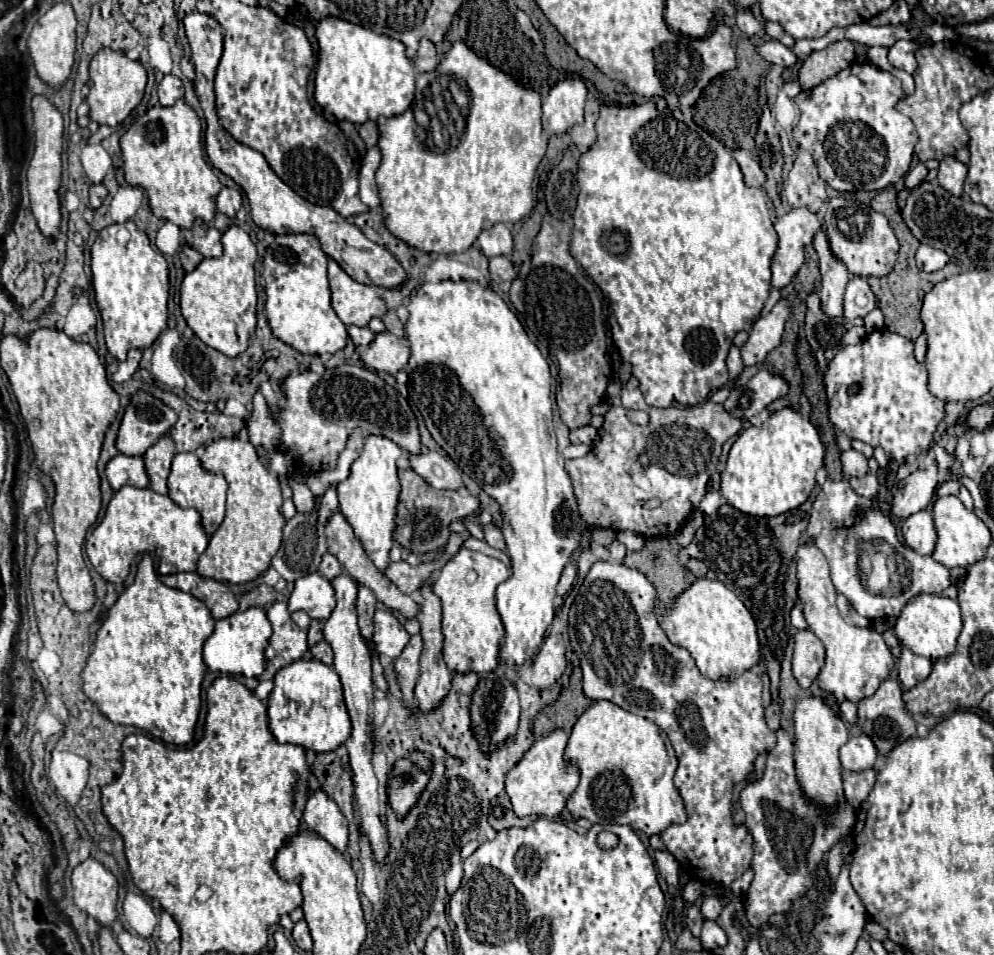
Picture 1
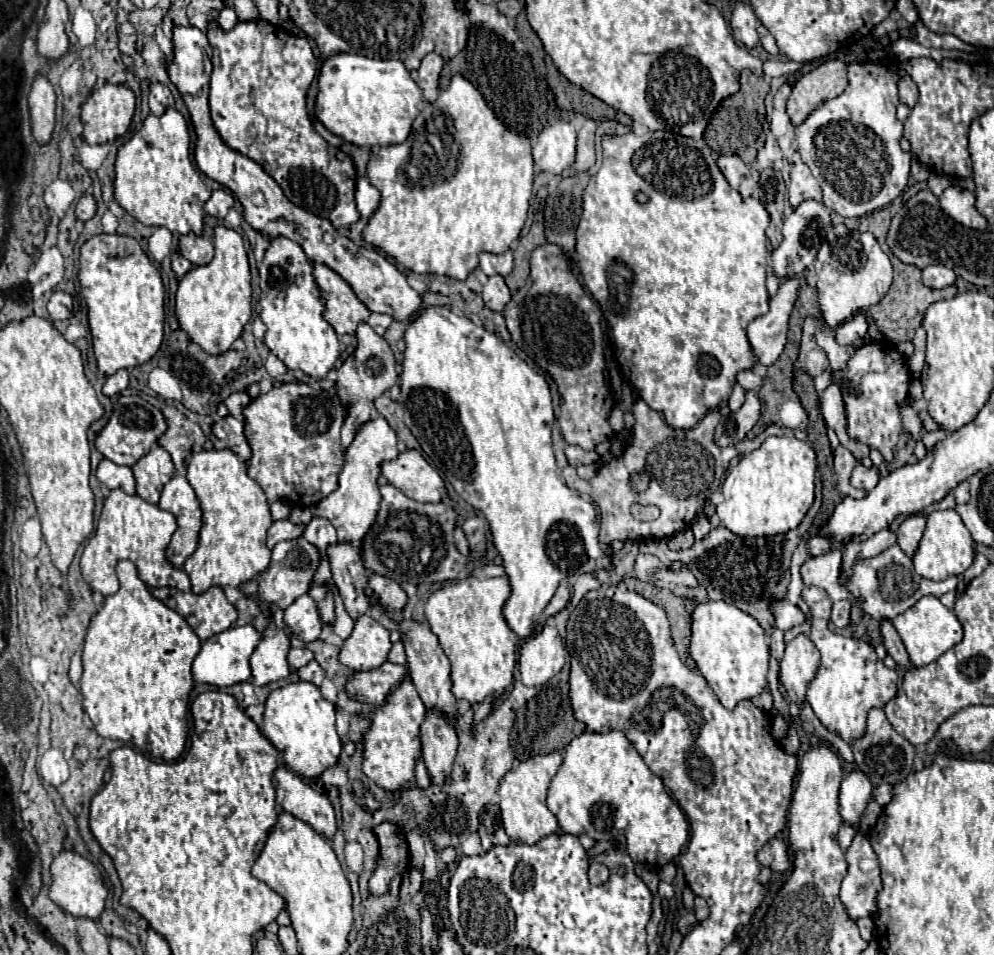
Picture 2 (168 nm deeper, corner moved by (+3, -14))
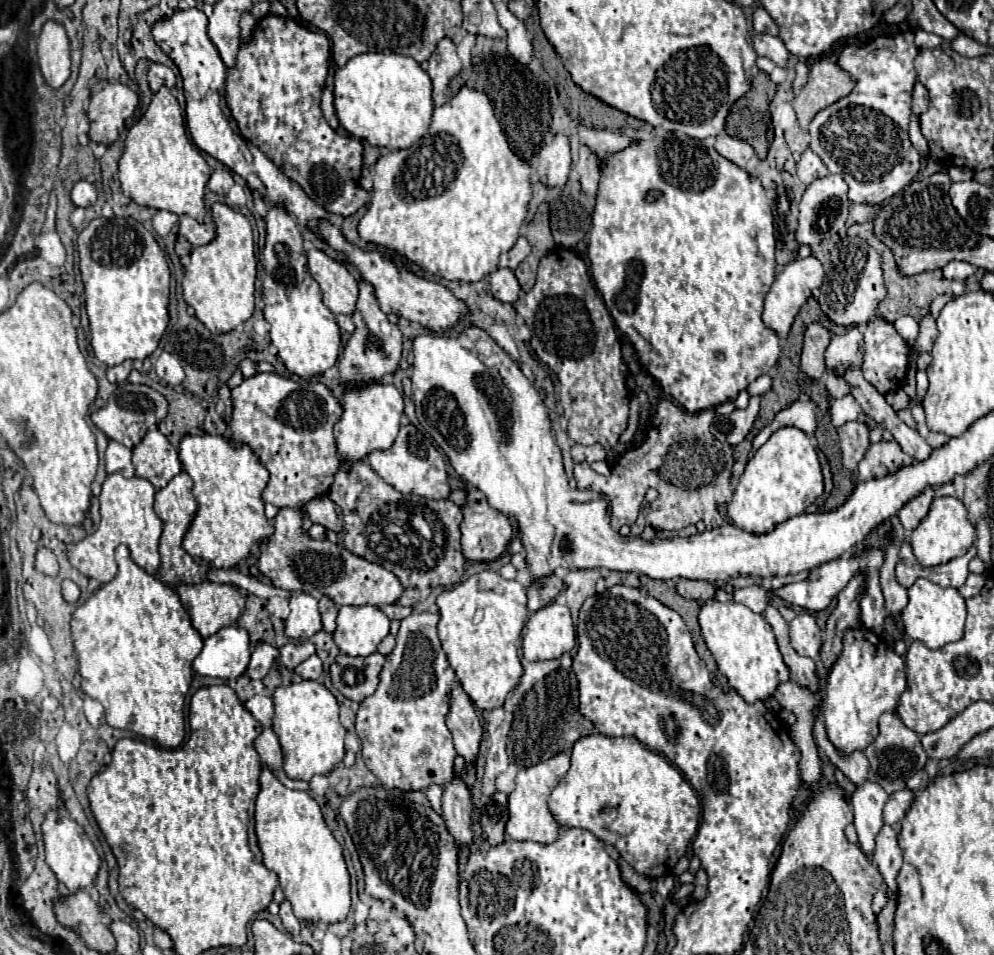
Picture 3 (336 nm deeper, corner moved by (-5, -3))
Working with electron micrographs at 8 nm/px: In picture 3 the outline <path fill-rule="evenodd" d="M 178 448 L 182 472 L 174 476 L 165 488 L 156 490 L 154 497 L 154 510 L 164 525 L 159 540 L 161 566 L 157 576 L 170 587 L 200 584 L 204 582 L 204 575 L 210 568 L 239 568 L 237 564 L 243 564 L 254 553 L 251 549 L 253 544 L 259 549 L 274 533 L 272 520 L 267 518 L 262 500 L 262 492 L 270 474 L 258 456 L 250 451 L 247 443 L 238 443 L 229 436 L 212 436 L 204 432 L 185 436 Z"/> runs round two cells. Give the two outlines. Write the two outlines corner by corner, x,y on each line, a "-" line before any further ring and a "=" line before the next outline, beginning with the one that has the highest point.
190,434
181,440
178,448
182,470
193,479
193,494
198,502
193,522
183,539
183,549
201,567
239,568
237,564
243,564
254,553
253,544
259,549
274,533
262,500
269,471
247,443
238,443
229,436
=
182,470
180,474
174,476
165,488
156,490
154,497
154,510
161,518
164,525
161,539
159,540
159,553
161,557
161,566
157,576
163,583
170,587
178,586
179,584
200,584
204,582
204,575
207,572
206,567
201,567
196,564
188,552
183,549
183,539
189,530
189,525
193,522
193,517
198,509
198,502
193,494
193,479

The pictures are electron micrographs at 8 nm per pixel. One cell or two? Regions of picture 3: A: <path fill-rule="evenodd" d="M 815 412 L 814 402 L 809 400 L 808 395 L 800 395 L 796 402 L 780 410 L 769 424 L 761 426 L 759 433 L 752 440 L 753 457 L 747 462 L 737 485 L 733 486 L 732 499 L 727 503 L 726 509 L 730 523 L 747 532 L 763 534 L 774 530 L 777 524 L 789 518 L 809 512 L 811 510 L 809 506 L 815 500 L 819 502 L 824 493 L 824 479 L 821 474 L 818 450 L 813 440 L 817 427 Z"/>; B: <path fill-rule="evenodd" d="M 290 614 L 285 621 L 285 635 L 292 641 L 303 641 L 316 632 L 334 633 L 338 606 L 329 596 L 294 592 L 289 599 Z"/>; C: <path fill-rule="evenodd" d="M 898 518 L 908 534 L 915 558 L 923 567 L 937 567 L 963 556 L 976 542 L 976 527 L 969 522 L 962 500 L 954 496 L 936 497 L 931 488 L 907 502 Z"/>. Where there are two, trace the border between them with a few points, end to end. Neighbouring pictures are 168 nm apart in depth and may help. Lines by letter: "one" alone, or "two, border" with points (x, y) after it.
A: two, border (812, 437), (798, 427), (779, 427), (753, 452)
B: two, border (318, 596), (317, 606), (322, 629)
C: two, border (935, 496), (926, 514), (908, 534)

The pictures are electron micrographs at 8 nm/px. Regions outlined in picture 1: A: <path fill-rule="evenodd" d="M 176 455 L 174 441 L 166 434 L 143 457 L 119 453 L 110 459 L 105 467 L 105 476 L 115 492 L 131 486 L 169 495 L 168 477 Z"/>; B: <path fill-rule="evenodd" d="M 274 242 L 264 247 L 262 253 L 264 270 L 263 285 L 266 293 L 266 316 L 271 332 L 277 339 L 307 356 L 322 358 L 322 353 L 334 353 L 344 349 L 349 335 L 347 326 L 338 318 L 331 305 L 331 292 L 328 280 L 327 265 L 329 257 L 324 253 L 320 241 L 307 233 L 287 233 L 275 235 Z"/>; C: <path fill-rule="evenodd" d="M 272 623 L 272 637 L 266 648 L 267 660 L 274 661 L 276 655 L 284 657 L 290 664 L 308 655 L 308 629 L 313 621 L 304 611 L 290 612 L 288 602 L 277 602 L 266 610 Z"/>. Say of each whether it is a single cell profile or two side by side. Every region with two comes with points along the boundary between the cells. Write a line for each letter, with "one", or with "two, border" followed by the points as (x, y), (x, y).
A: two, border (143, 457), (143, 463), (149, 479), (149, 487)
B: one
C: one

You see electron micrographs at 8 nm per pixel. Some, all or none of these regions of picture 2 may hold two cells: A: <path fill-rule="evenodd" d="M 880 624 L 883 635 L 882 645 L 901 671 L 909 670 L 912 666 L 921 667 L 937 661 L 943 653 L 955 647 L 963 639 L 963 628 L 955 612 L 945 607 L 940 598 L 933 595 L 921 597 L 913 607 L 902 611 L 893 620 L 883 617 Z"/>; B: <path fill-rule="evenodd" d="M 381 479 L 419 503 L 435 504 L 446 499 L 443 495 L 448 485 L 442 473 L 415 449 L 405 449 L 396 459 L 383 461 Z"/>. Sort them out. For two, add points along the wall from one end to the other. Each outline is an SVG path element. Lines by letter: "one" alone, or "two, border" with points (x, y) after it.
A: two, border (892, 620), (892, 625), (902, 641), (909, 662), (912, 665)
B: one

